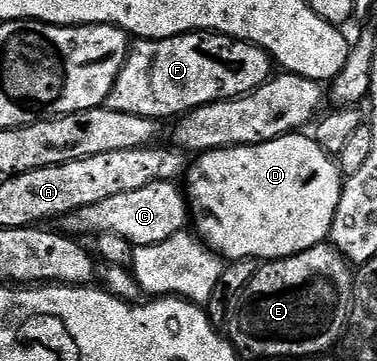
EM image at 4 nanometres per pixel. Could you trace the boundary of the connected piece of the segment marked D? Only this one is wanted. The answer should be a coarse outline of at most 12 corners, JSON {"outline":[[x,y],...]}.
{"outline":[[316,137],[207,150],[183,178],[222,258],[322,245],[343,175]]}

